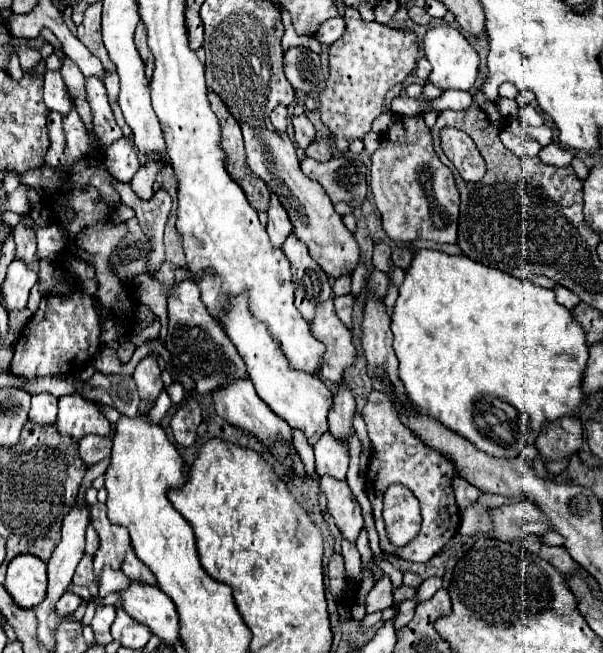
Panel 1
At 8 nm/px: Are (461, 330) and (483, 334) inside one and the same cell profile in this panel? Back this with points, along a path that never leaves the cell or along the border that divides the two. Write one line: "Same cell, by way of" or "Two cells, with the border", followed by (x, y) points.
Same cell, by way of (472, 335)

